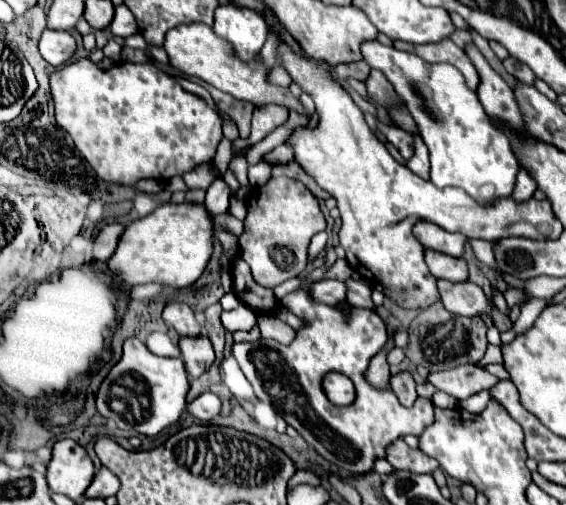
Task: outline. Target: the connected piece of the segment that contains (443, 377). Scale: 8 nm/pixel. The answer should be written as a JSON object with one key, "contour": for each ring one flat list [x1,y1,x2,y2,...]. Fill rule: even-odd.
{"contour":[[465,364,459,368,443,370,443,372,433,372,427,378,437,390,443,390,451,394,457,400,465,400,471,394,477,394,481,390,491,390,499,378,489,374,485,368,477,364]]}

